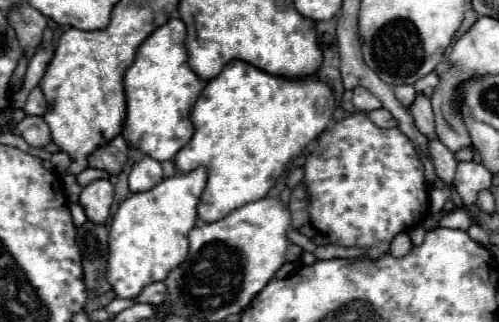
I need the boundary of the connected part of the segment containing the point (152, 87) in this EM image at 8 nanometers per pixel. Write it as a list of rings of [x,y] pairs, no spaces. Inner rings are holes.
[[[170,19],[140,45],[134,63],[124,75],[128,109],[122,135],[134,149],[140,149],[158,161],[174,159],[174,155],[192,139],[190,135],[194,135],[194,125],[190,121],[190,113],[206,85],[206,81],[188,65],[184,39],[184,23],[180,19]]]

